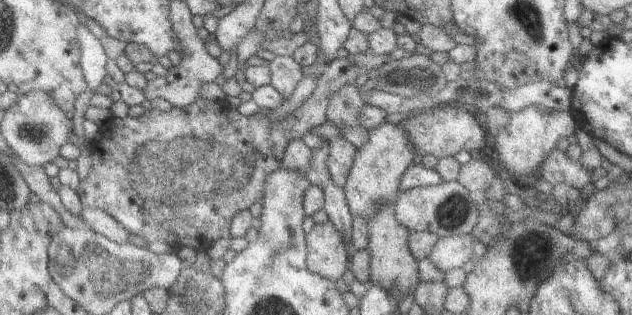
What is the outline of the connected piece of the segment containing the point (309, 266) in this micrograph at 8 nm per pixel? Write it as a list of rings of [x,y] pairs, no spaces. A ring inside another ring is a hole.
[[[330,220],[315,223],[311,232],[305,234],[307,255],[305,267],[308,272],[335,281],[347,269],[346,240]]]

